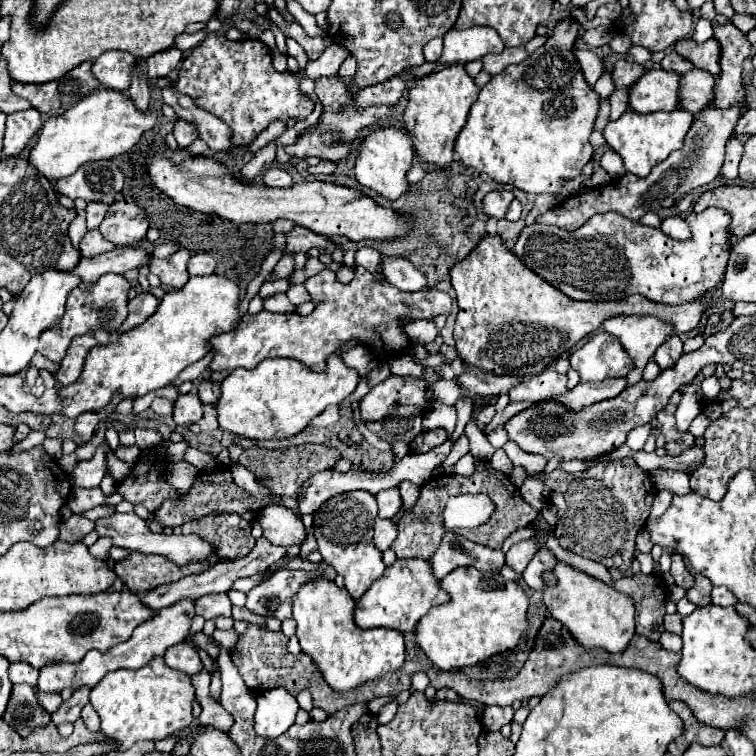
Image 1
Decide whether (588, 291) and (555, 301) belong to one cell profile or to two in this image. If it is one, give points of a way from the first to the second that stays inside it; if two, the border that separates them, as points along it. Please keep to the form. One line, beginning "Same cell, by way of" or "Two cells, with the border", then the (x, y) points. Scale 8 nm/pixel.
Two cells, with the border (512, 250), (514, 255), (517, 255), (527, 265), (528, 269), (537, 273), (544, 281), (559, 289), (570, 299), (594, 302)

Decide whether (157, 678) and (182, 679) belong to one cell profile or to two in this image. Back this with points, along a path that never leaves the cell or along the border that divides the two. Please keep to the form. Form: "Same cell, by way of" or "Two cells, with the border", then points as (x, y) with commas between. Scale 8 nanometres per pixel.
Same cell, by way of (173, 685)

